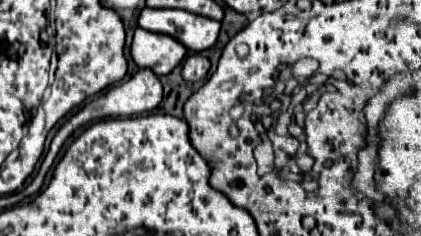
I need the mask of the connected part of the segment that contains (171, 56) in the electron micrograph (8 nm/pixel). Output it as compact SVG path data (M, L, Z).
M136 29L130 55L140 69L152 69L158 77L168 75L186 55L186 47L170 35Z

